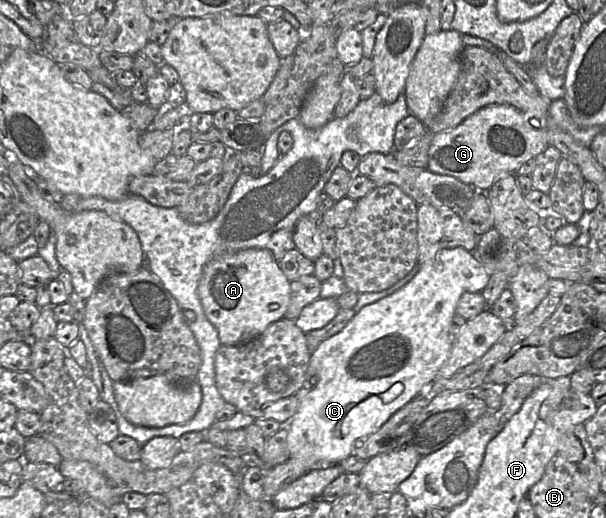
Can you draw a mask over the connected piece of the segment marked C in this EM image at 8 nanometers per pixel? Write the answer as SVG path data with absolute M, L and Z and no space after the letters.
M462 247L440 249L405 286L364 306L340 332L323 341L311 354L298 411L287 424L290 459L300 461L307 471L339 465L352 456L354 447L362 440L421 395L450 356L450 326L460 297L464 293L481 293L489 278L472 251Z

